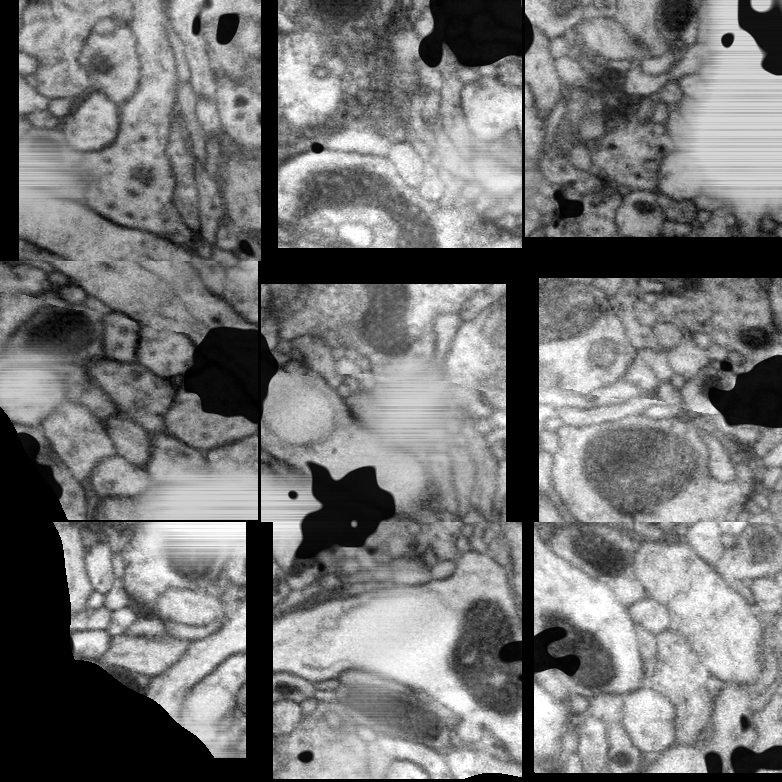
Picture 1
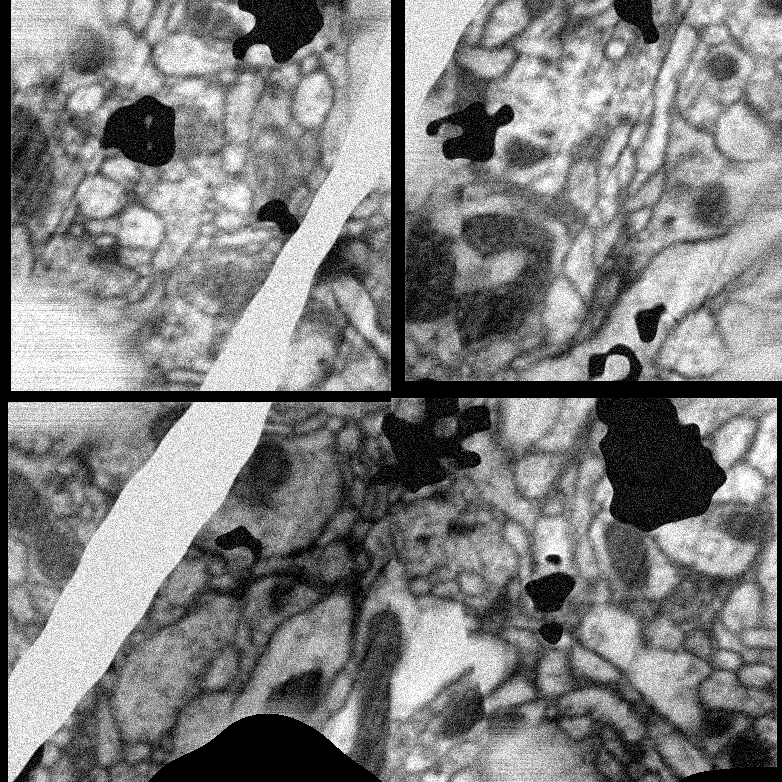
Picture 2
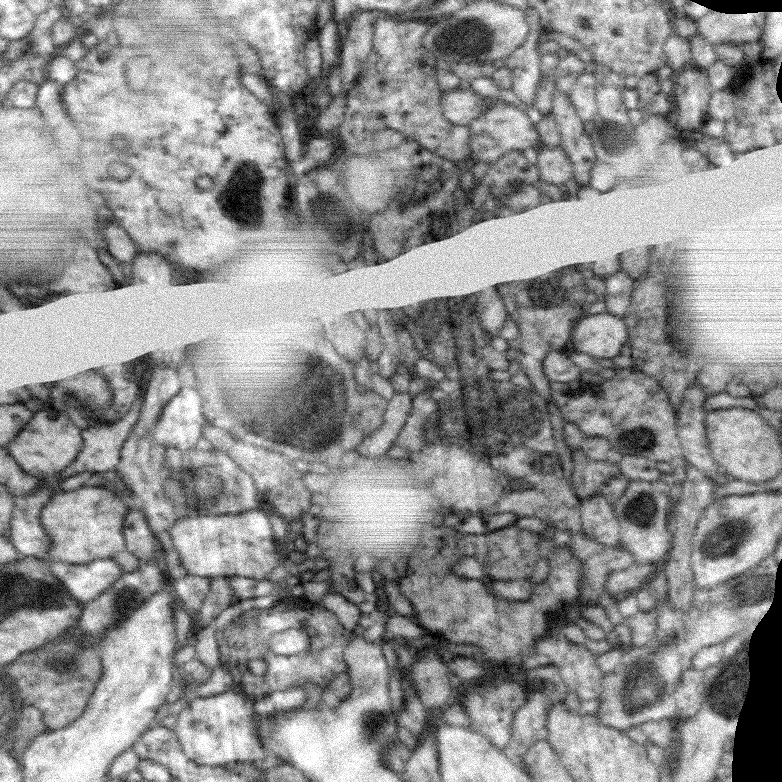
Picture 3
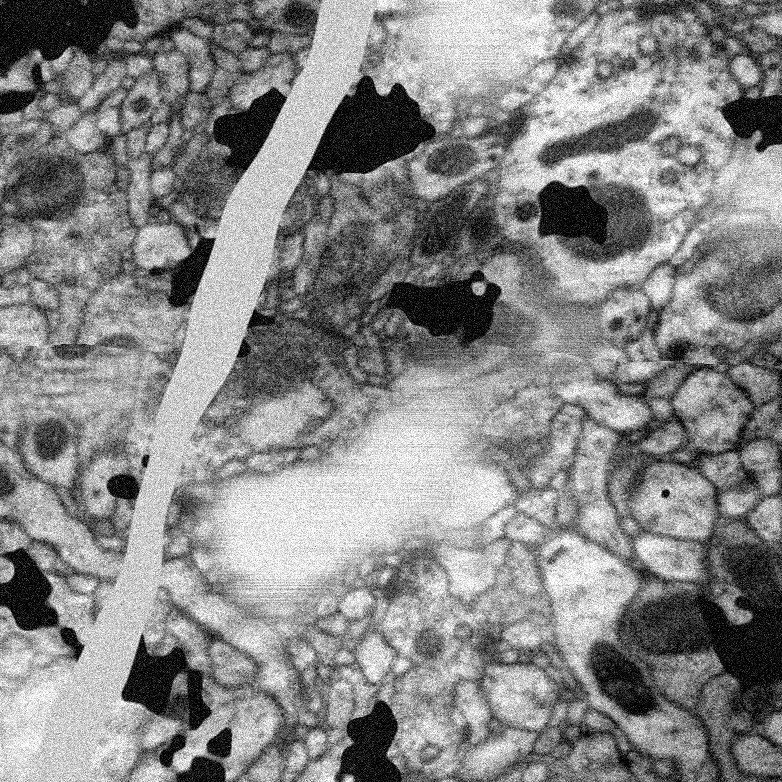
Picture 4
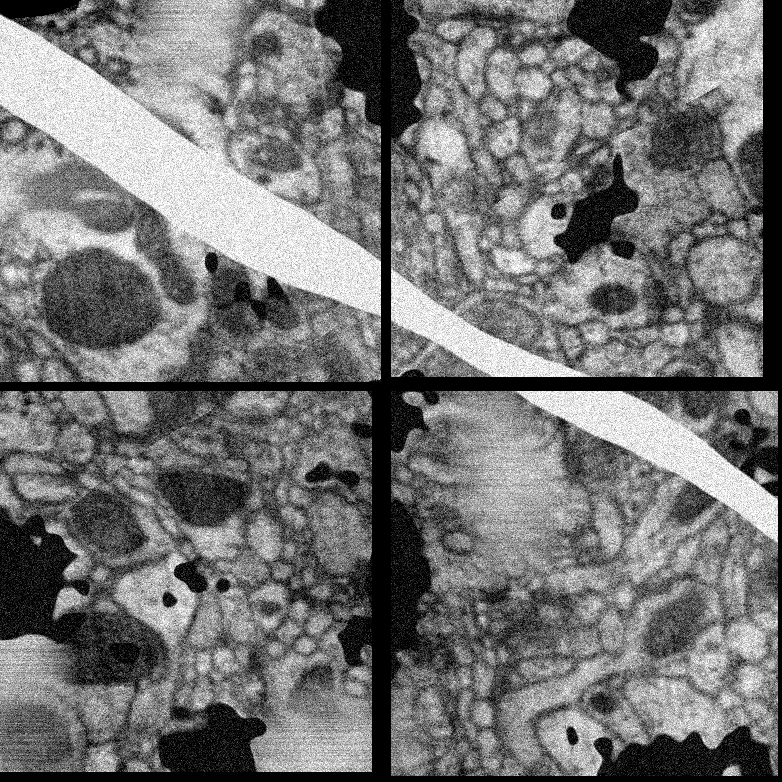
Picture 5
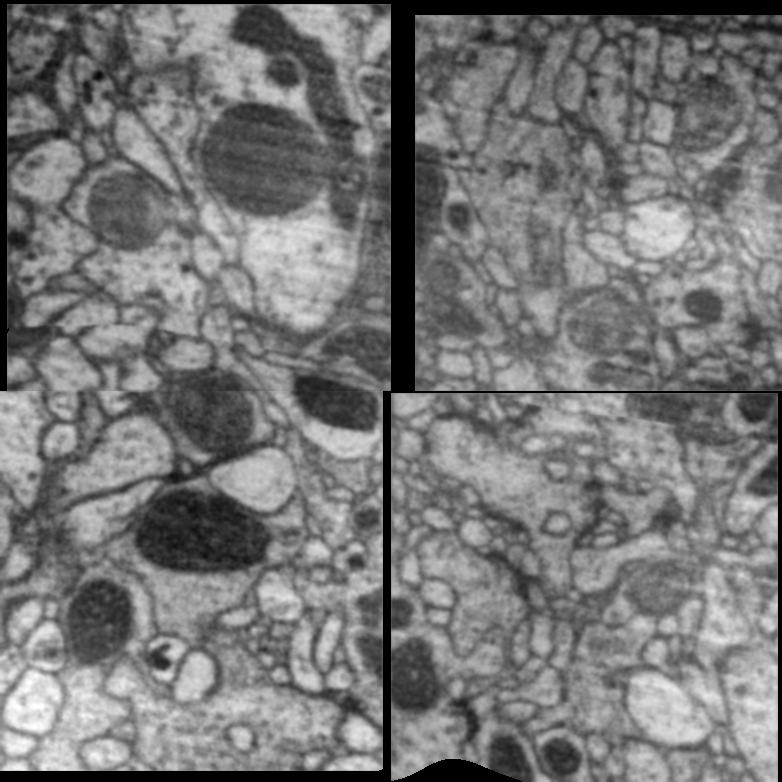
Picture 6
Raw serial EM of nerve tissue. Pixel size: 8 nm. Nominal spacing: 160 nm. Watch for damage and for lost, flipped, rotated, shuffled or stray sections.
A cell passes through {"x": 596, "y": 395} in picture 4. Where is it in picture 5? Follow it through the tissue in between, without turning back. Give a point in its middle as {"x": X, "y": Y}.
{"x": 33, "y": 487}

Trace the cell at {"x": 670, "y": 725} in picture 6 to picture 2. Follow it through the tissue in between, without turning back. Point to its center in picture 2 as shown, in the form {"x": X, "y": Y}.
{"x": 286, "y": 694}

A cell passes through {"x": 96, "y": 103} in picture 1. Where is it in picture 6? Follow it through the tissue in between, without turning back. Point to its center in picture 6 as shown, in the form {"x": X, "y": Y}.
{"x": 42, "y": 180}

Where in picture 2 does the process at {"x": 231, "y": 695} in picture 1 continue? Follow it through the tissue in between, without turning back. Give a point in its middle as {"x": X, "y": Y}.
{"x": 602, "y": 704}

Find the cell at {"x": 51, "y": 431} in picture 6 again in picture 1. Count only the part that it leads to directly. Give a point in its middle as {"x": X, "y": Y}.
{"x": 116, "y": 476}

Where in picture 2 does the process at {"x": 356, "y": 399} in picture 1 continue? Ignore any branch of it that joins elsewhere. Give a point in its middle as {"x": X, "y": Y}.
{"x": 489, "y": 469}

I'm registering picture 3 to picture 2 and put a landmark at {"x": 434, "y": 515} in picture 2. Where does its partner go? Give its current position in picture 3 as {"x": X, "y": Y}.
{"x": 310, "y": 616}

